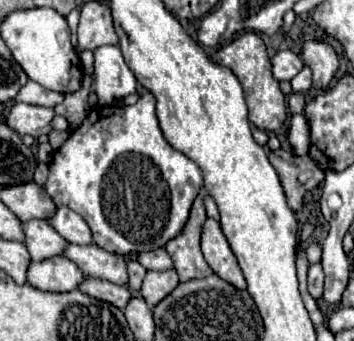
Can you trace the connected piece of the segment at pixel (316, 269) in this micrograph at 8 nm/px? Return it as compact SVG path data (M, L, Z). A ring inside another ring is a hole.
M311 264L309 272L307 272L307 280L309 280L309 292L315 300L319 300L323 296L323 268L321 264Z

